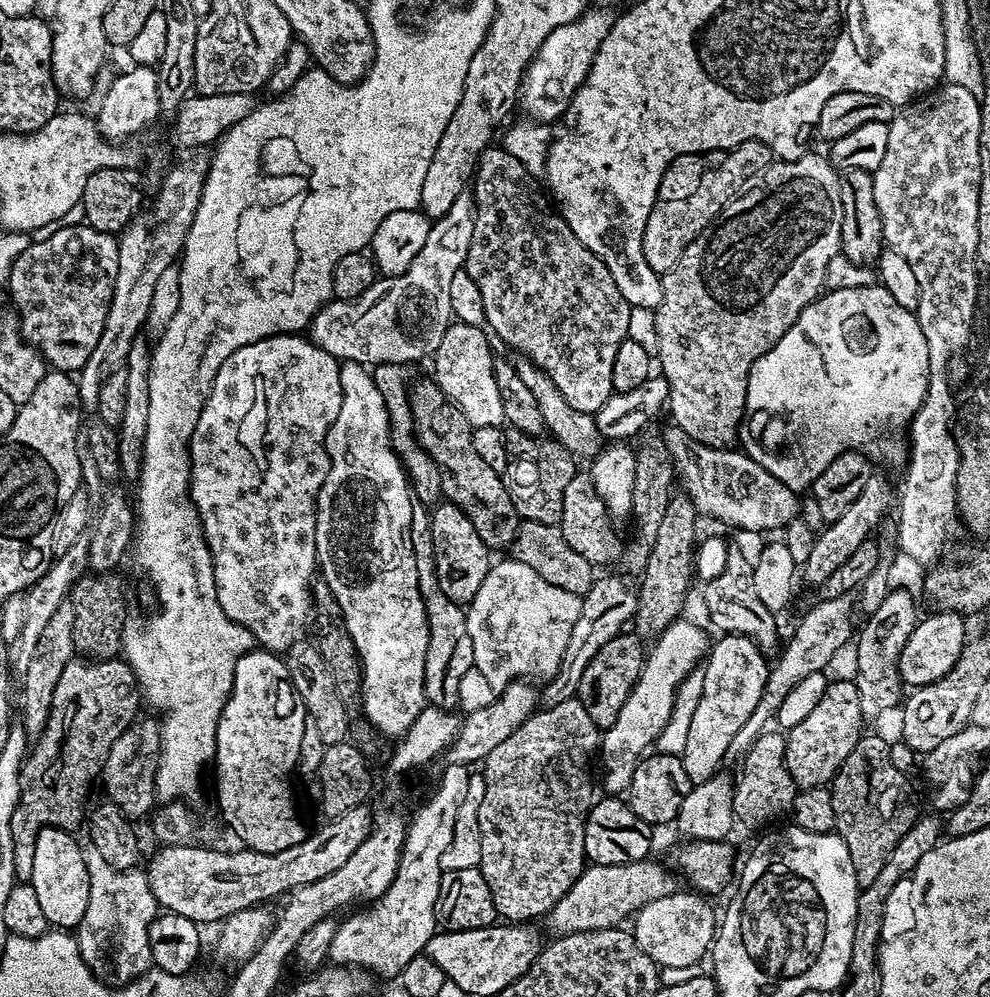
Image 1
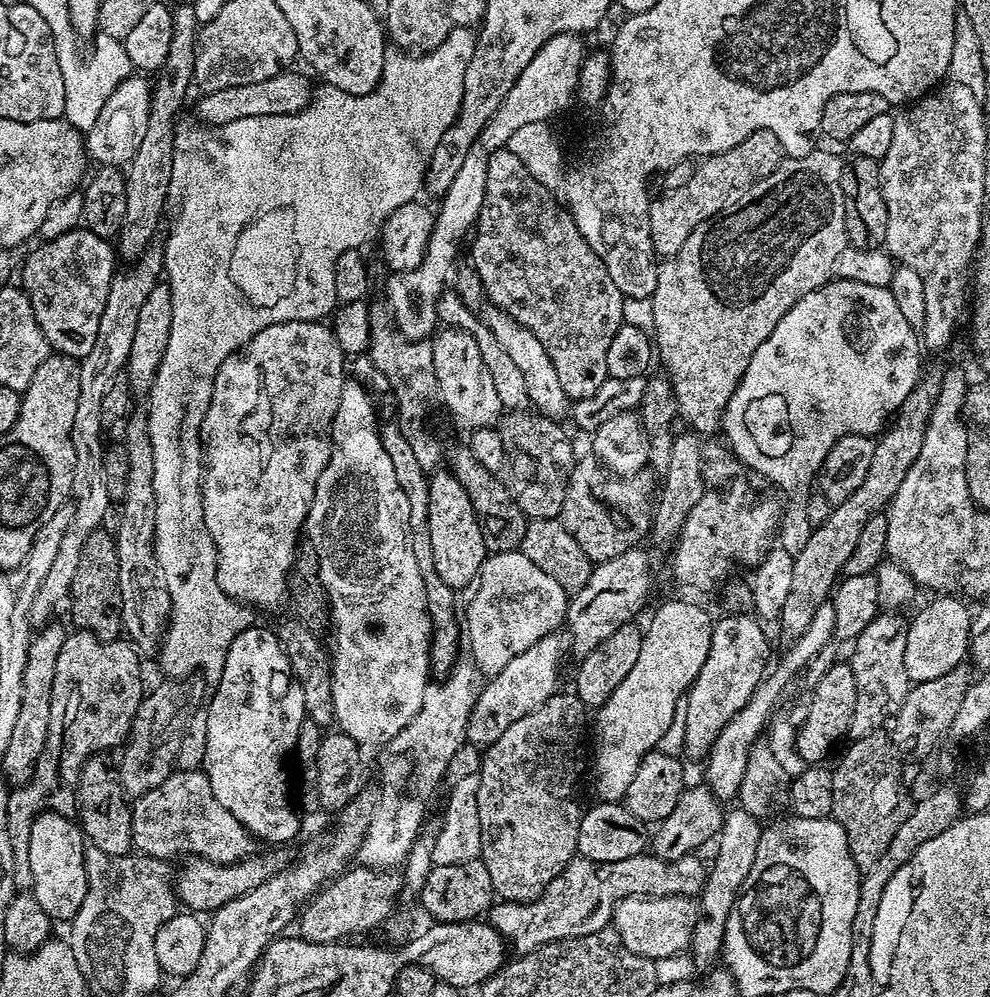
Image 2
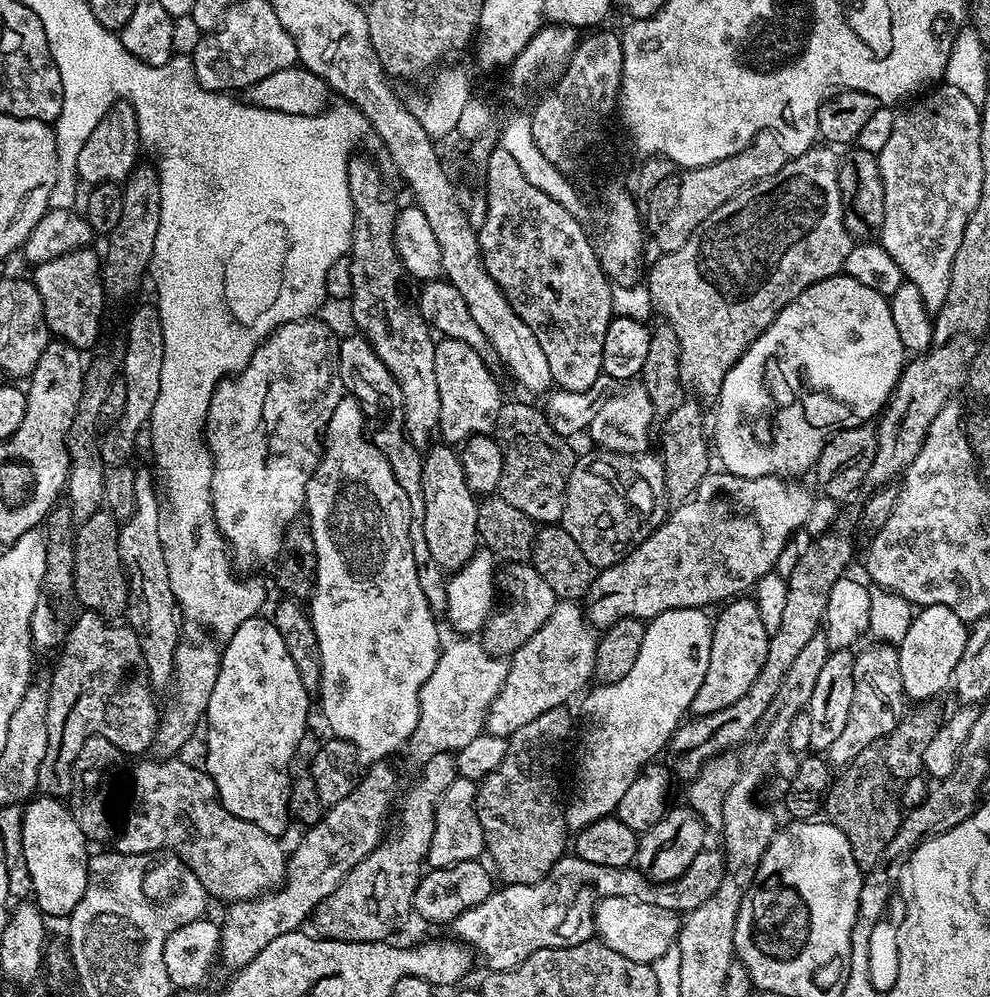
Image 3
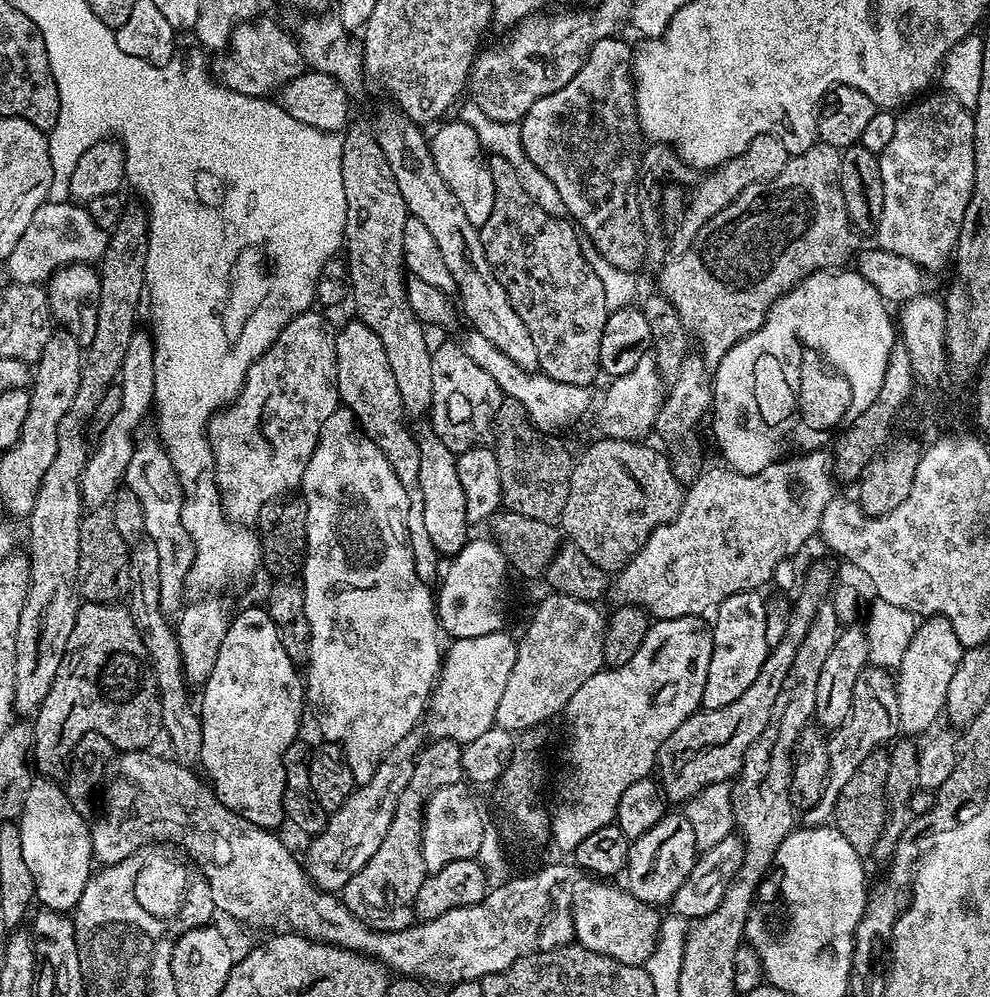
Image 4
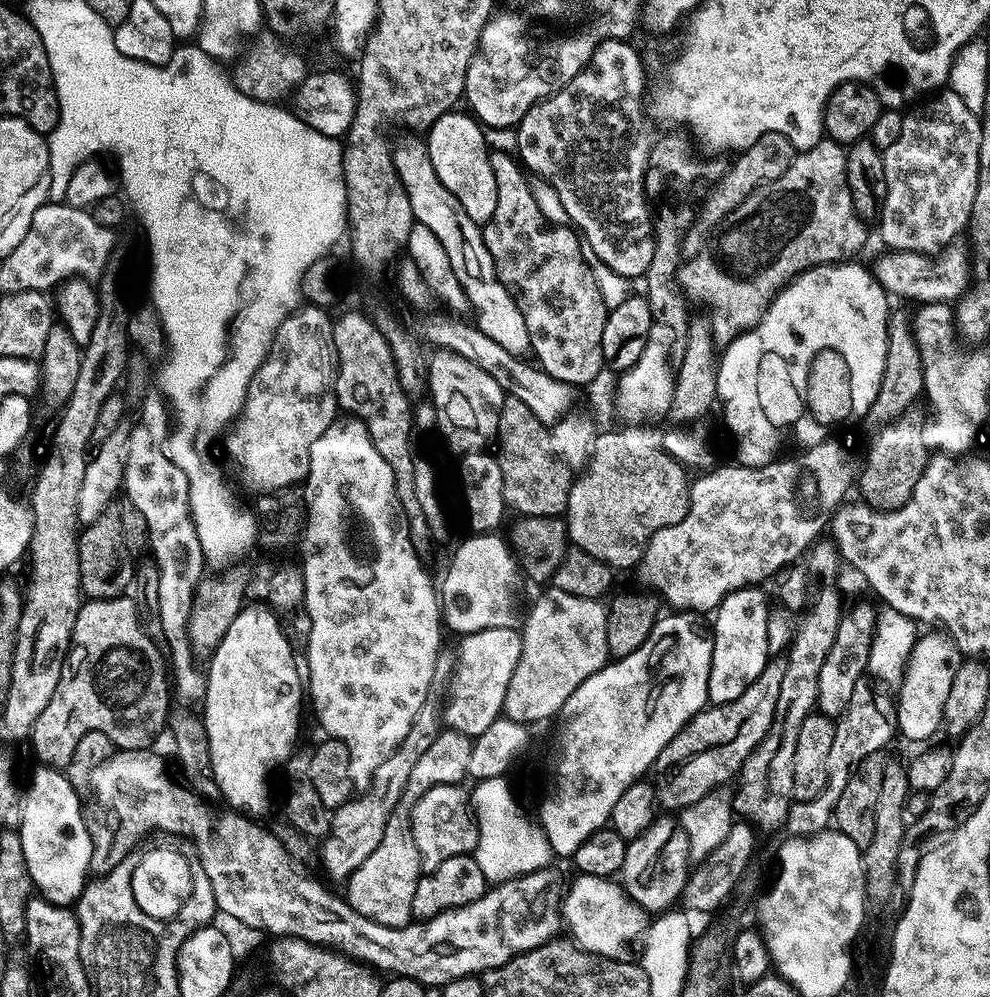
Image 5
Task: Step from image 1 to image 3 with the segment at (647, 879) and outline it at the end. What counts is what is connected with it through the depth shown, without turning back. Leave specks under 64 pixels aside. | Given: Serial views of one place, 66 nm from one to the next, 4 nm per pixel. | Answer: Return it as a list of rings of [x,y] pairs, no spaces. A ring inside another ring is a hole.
[[[705,850],[697,854],[694,862],[685,870],[683,876],[677,880],[669,880],[666,884],[655,884],[646,879],[645,873],[635,867],[615,868],[614,866],[598,866],[594,862],[586,862],[575,854],[565,854],[557,864],[549,870],[538,882],[533,884],[504,884],[497,887],[486,898],[486,902],[478,902],[470,910],[458,914],[458,918],[450,925],[451,935],[461,944],[468,945],[477,957],[480,956],[493,972],[510,972],[521,964],[530,954],[547,948],[565,948],[578,946],[582,942],[593,939],[594,913],[599,901],[606,898],[626,898],[645,900],[651,904],[662,906],[666,910],[677,914],[687,914],[702,906],[708,898],[718,890],[724,873],[723,851]]]

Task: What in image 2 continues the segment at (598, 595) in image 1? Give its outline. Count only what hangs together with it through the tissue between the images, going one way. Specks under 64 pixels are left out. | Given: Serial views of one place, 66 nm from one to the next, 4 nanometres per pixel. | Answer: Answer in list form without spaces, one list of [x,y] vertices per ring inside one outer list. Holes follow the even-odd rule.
[[[640,546],[630,548],[616,558],[597,563],[586,586],[582,586],[582,590],[569,599],[566,632],[568,628],[568,636],[572,639],[570,652],[576,655],[577,661],[584,660],[590,650],[606,642],[606,638],[610,638],[618,626],[633,623],[636,615],[643,610],[652,592],[652,564],[642,549]]]

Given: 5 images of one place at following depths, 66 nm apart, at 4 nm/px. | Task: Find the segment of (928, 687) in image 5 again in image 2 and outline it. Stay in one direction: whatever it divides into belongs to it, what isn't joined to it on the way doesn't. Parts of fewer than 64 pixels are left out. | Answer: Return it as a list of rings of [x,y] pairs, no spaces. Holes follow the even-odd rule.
[[[941,595],[934,599],[919,612],[914,622],[911,621],[908,629],[904,661],[911,683],[933,681],[952,672],[969,653],[971,609],[968,610],[967,603],[959,597]]]

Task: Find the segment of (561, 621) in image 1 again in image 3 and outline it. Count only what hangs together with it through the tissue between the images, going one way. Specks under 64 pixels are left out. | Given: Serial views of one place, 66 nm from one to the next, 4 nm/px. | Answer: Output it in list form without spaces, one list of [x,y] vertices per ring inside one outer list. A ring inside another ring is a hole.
[[[531,563],[508,564],[505,569],[498,576],[498,588],[501,593],[504,591],[504,601],[501,604],[499,601],[498,607],[485,621],[482,643],[493,653],[508,658],[523,646],[526,638],[530,638],[538,626],[542,626],[542,622],[546,622],[546,618],[550,618],[558,597],[554,590],[550,590],[550,582],[543,580]]]

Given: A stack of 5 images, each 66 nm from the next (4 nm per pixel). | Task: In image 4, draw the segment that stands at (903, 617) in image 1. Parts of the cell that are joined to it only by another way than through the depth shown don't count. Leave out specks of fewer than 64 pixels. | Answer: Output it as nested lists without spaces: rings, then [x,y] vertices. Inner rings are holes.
[[[875,666],[864,667],[854,682],[854,698],[848,721],[831,733],[828,742],[828,753],[830,754],[828,783],[824,786],[822,798],[818,798],[815,806],[803,809],[802,816],[804,816],[805,825],[824,826],[833,819],[838,794],[842,794],[842,786],[850,782],[854,770],[858,770],[858,766],[866,762],[871,752],[884,746],[880,744],[886,743],[887,745],[897,739],[899,728],[899,697],[893,673]]]

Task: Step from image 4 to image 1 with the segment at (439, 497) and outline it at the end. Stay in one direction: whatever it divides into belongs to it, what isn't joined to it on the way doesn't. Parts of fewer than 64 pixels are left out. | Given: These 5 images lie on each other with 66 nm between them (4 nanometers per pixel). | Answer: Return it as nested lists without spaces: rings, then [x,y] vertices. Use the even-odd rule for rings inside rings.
[[[441,502],[431,509],[432,537],[434,538],[434,566],[438,586],[442,586],[446,598],[454,603],[466,606],[478,594],[482,581],[492,569],[494,560],[488,549],[478,538],[478,530],[474,530],[474,522],[466,518],[466,514],[456,504]]]

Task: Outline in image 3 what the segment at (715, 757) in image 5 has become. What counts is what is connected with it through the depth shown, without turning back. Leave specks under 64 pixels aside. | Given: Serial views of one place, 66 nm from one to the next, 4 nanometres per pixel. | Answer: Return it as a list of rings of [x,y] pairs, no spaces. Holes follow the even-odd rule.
[[[829,530],[823,532],[821,536],[815,537],[815,539],[811,541],[812,545],[810,545],[809,548],[805,547],[803,551],[801,551],[798,564],[794,566],[793,573],[787,578],[786,607],[782,614],[782,622],[778,626],[778,630],[769,635],[766,662],[762,662],[762,670],[758,674],[758,678],[754,678],[754,682],[750,686],[748,693],[742,698],[738,698],[738,702],[734,702],[714,714],[692,718],[687,722],[681,723],[680,727],[676,729],[676,733],[672,736],[672,739],[669,740],[666,749],[666,757],[668,756],[668,760],[666,759],[666,767],[677,781],[684,780],[683,782],[690,782],[700,773],[704,764],[710,758],[714,758],[722,752],[732,752],[736,750],[736,747],[738,747],[756,727],[758,727],[757,729],[761,727],[762,721],[769,715],[772,703],[774,702],[774,694],[778,694],[778,686],[782,686],[782,678],[786,678],[786,670],[790,670],[790,665],[793,664],[794,658],[798,658],[798,654],[801,650],[806,647],[806,642],[810,642],[810,638],[814,638],[814,634],[821,631],[824,615],[826,614],[827,602],[830,599],[830,590],[832,590],[834,584],[849,571],[847,568],[848,563],[852,560],[852,540],[846,533],[836,531],[837,530]]]

